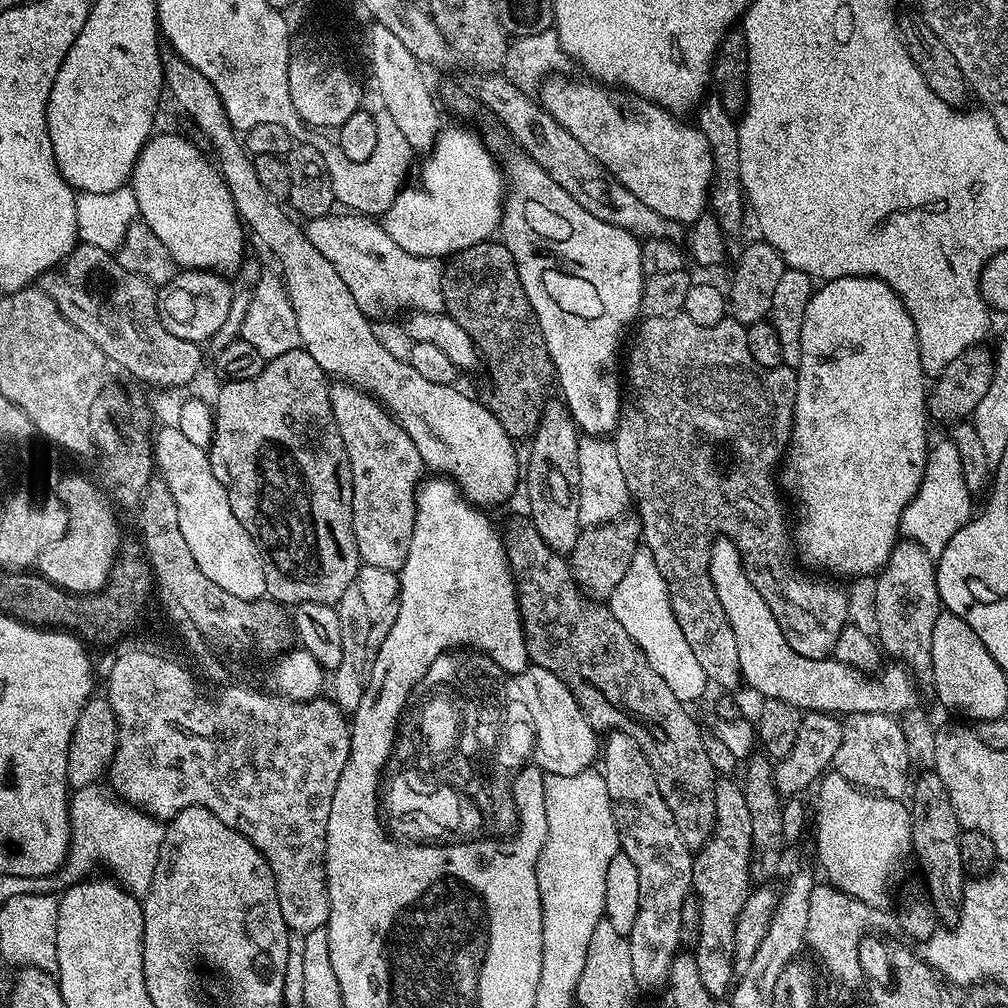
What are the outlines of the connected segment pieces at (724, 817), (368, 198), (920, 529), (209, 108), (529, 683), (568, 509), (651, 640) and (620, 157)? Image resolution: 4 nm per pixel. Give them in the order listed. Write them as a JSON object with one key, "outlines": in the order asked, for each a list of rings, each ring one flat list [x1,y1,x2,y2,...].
{"outlines":[[[720,778,716,781,714,790,714,814,716,825,712,836,695,853,692,861,692,887,694,895,700,901,700,913,702,914,702,926,700,937,694,945,694,955,698,962,698,974,702,974,702,986,714,998,727,997,734,983,734,969,732,967,732,955,734,954,734,926,738,922,738,914,742,911,742,902,746,902,748,893,753,887,754,881,750,874,750,810,746,806,743,787,736,784,732,778]],[[387,115,383,117,382,130,378,134,378,146,374,146,374,154,370,154,366,162,350,162,350,158,342,154,340,145,331,139,328,140,317,139,315,146,326,162,330,186,334,186,336,204,345,204,345,209,366,217,383,217,405,183,404,164,410,163,412,156,414,157,414,150,408,145,406,138,402,138,402,130,394,126,394,118]],[[944,438,941,444,933,443,928,450,928,461,920,478,920,485,914,498,900,515,903,535,922,545,929,556,939,557,946,542,963,524,973,519,972,500,973,493,966,490,966,482,962,478,962,458,958,458,958,450,951,439]],[[164,50,160,53,160,61,164,63,164,83,167,95,172,95,172,100,204,131,206,139,212,143,212,148,216,151,215,159,218,161,220,173,224,175,224,181,230,182,228,189,238,202,237,210,242,210,241,220,245,225,276,255,276,260,280,263,278,267,279,275,284,282,284,289,288,292,290,302,294,306,294,318,298,318,298,334,304,351,322,366,322,370,327,372,329,377,339,378,341,381,354,384,376,397,384,405,389,416,410,434,410,442,418,446,418,454,422,454,425,465,432,468,433,473,443,474,451,478,456,487,460,489,464,499,472,501,481,509,491,509,491,504,504,504,516,492,522,480,522,460,516,457,514,437,502,426,502,422,497,418,495,412,487,403,479,404,472,396,467,396,464,392,459,392,459,387,450,384,439,384,438,382,426,382,418,370,408,363,407,359,395,356,386,345,380,344,376,337,376,332,372,329,373,321,365,316,363,310,354,302,354,294,350,294,350,286,342,282,338,271,334,266,330,266,330,261,318,252,317,247,310,242,305,229,286,211,285,205,281,201,275,200,270,191,262,186,261,179,258,178,255,170,253,157,246,151,243,143,238,139,237,129,233,128,226,110,222,106,222,98,214,90,214,86,205,76,198,74,194,66,190,66,171,50]],[[529,666,519,673,517,688,527,701,524,712,529,715,530,731,536,735,536,741,531,745,535,751,532,762,549,776,589,771,595,765,592,763,598,760,598,734,590,726,574,694,570,694,566,682,550,674,550,670]],[[548,404,540,416,539,425,531,439,530,454,524,464,524,487,530,506,529,519,552,549,561,554,571,553,581,534,578,518,580,475,578,474,578,446,580,431,563,404]],[[636,551,617,593,610,601,614,618,622,622,622,630,630,634,644,659,658,670,658,674,662,674,662,682,674,690,674,698,685,702,698,699,708,684,710,673,694,658,689,643,683,637,682,627,675,620,671,598,668,597,667,582,648,551]],[[556,74,547,81,549,84,542,97,543,106,562,127,574,134,574,139,583,146,586,154,597,160,615,183,626,186,638,202,646,202,646,206,662,214,662,218,678,222,681,226,690,226,698,217,705,215,710,204,714,169,712,147,700,133,699,127,690,128,682,124,673,113,643,98,637,99,637,104,619,104,603,83,591,78,568,79,572,78]]]}

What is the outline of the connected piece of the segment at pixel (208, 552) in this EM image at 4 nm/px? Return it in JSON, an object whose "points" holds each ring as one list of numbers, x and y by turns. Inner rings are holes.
{"points":[[169,426,155,433,154,464,159,479,170,486,170,494,174,494,174,502,178,502,178,526,182,526,182,535,190,545,194,562,198,562,198,570,202,570,210,582,234,594,234,598,261,599,266,593,266,578,260,549,244,522,234,518,230,498,222,482,214,478,214,470,210,470,207,451,189,442,180,428]]}

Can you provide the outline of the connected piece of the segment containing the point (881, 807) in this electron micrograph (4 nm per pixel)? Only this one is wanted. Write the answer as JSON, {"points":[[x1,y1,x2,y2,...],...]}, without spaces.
{"points":[[829,770,818,781,820,793,816,796,816,856,824,867,827,883,840,892,850,894,872,908,884,908,893,899,894,888,888,883,892,875,904,864,904,859,913,855,912,813,903,799,891,800,889,796,878,796,875,792,857,788,842,774]]}

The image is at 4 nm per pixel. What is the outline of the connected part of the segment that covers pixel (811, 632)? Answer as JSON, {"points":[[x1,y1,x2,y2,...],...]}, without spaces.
{"points":[[793,563,789,568,748,568,745,574,754,582,758,594,766,598,766,606,774,614,774,618,782,626,784,637,790,642,798,654,809,656,815,660,822,660,833,655,838,634,845,628,848,616,848,596,840,588,827,584,824,580,807,580]]}

